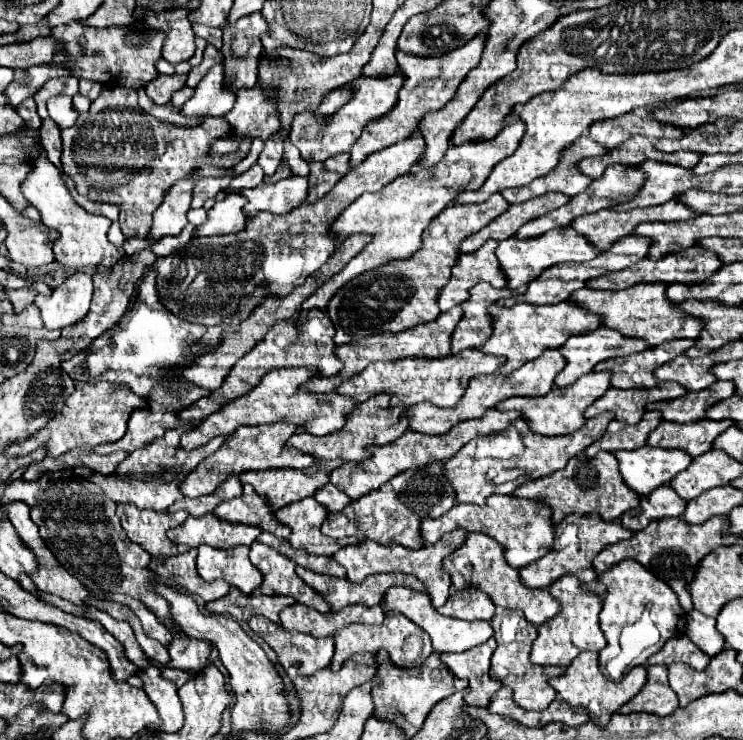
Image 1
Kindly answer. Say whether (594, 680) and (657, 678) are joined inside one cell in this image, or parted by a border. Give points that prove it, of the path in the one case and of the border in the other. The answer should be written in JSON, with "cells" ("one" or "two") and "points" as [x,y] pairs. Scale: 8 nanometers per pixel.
{"cells":"two","points":[[619,711],[619,708],[622,708],[623,704],[634,698],[646,684],[647,665]]}

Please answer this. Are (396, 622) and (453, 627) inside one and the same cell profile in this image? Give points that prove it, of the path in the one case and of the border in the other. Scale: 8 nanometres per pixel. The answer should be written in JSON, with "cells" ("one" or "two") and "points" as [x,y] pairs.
{"cells":"two","points":[[386,613],[388,611],[402,612],[409,620],[418,624],[429,634],[434,651]]}

